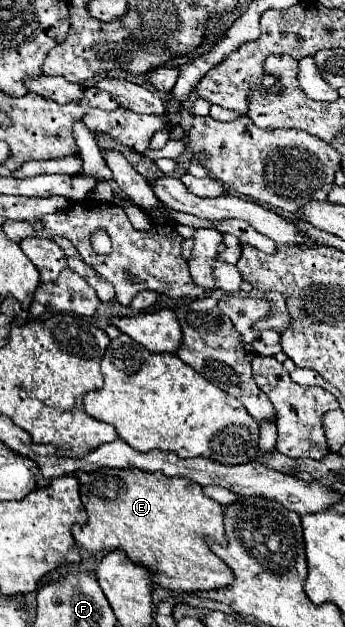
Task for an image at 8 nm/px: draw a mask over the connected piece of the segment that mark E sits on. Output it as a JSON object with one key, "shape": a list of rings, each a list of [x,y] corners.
{"shape":[[[99,469],[93,473],[77,473],[81,483],[81,499],[89,515],[85,527],[75,525],[75,541],[89,553],[123,551],[133,563],[143,565],[157,587],[179,593],[199,593],[233,583],[233,571],[207,545],[207,537],[219,545],[227,545],[223,505],[209,499],[201,485],[167,477],[163,473],[147,473],[141,469]]]}

